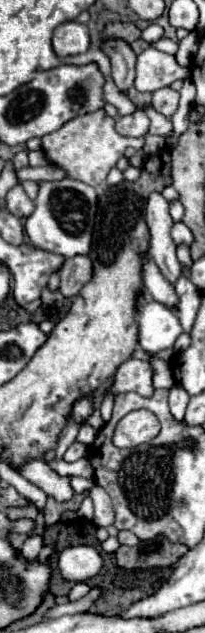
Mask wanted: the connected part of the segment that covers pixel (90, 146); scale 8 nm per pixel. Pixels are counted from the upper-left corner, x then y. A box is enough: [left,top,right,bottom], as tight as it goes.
[42,108,144,186]

